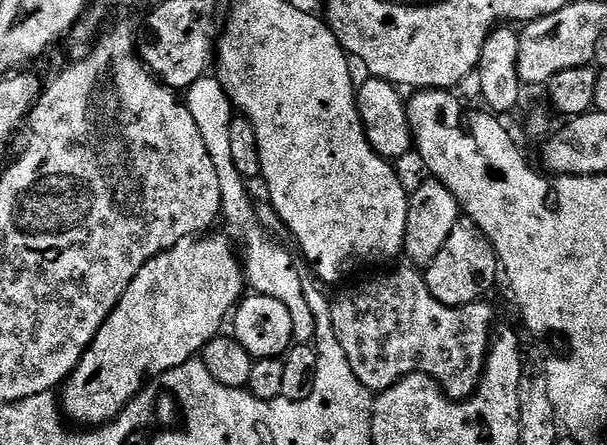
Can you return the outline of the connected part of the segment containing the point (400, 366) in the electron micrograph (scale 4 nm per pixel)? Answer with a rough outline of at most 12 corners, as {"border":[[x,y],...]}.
{"border":[[399,268],[330,303],[353,374],[412,372],[474,397],[493,340],[485,302],[445,306]]}

